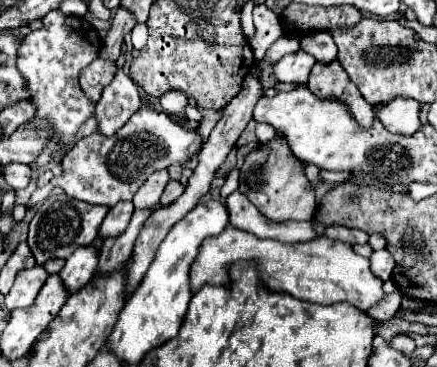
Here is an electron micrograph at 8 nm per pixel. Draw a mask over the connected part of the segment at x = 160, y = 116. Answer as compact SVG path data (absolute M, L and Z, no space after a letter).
M141 105L139 111L131 115L127 125L117 131L117 135L89 135L77 141L77 145L61 161L63 175L53 177L47 185L35 190L25 206L30 209L46 199L55 185L61 187L69 197L91 205L113 207L119 201L131 201L137 189L147 181L151 173L167 169L173 163L187 163L201 149L201 145L203 137L199 135L199 131L185 129L179 119L173 119L171 115L155 111L147 105Z

